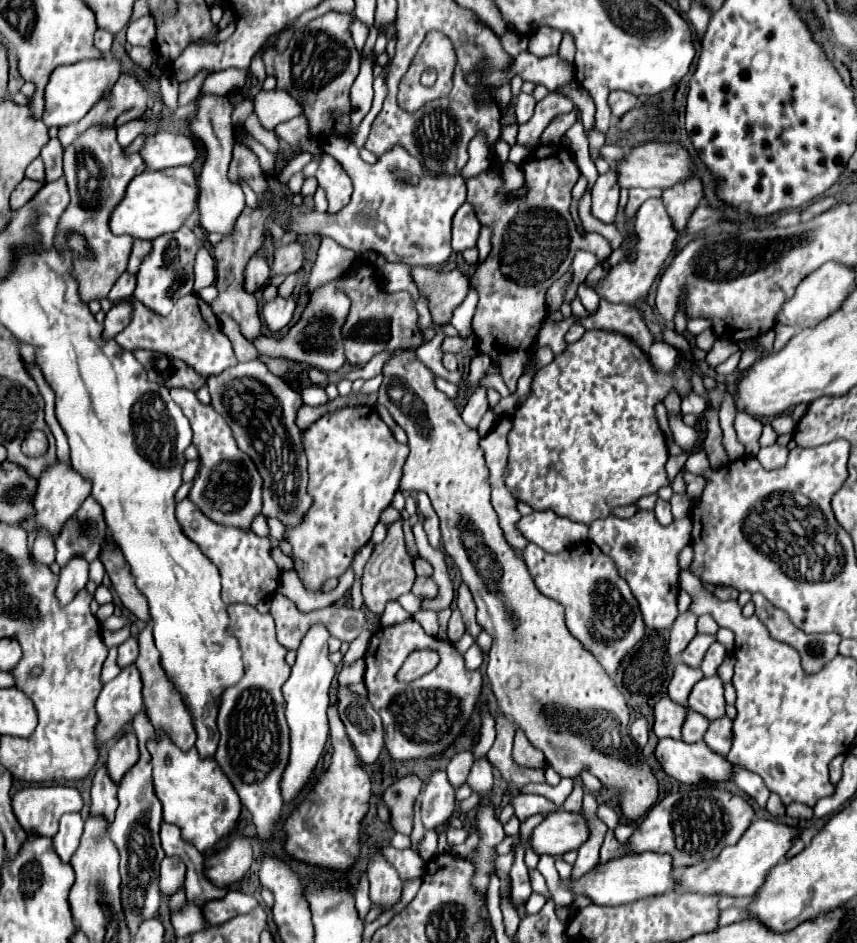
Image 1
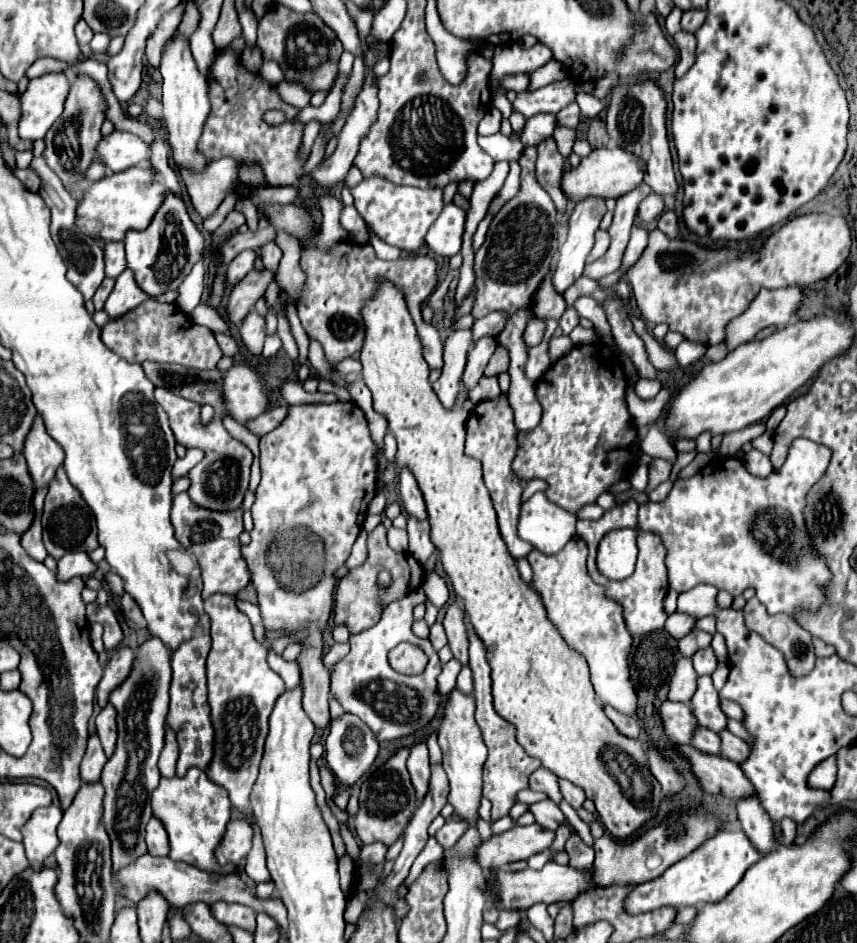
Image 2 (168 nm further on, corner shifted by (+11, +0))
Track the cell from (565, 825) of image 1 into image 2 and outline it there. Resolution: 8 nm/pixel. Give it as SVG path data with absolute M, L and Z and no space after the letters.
M537 823L505 831L499 837L491 837L489 841L483 841L483 845L477 849L477 859L485 871L493 867L507 865L511 861L529 859L531 855L537 855L541 851L549 849L549 843L553 843L555 833L545 831L543 827L537 827Z

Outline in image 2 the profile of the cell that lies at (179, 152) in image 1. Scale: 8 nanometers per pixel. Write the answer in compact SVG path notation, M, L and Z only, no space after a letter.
M113 131L109 137L103 137L97 145L97 159L103 161L113 173L117 173L149 161L151 147L133 133Z

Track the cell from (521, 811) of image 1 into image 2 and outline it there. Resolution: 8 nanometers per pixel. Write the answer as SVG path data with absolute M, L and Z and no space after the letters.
M545 799L545 801L539 801L539 803L531 803L529 811L535 815L535 821L543 829L549 829L549 831L555 831L565 821L565 815L557 807L557 803L551 801L551 799Z

